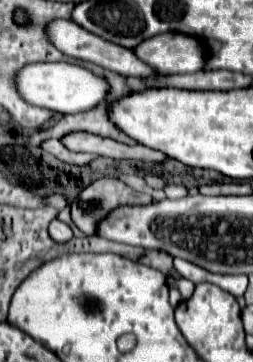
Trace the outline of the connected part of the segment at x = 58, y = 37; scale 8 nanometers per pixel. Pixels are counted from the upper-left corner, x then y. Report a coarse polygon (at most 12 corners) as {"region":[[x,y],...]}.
{"region":[[50,20],[46,38],[62,54],[122,76],[150,66],[72,20]]}

